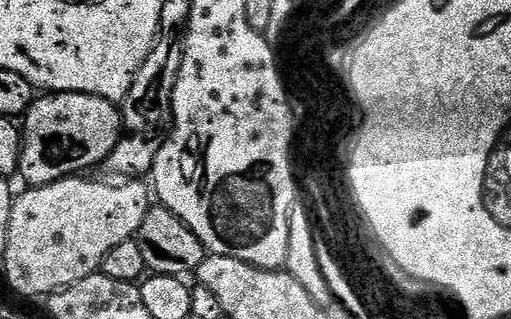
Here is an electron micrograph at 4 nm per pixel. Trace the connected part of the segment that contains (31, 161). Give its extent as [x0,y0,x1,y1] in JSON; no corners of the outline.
[19,93,123,186]

